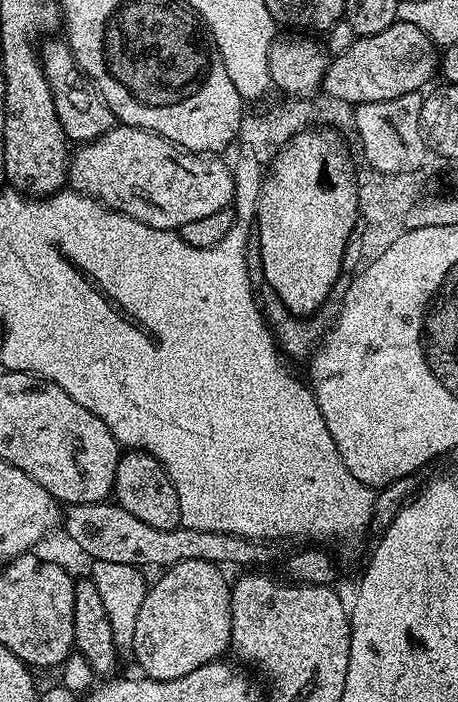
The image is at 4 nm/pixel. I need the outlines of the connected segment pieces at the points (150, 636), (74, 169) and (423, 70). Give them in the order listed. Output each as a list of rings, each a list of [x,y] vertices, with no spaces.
[[[182,561],[165,567],[160,577],[144,594],[142,610],[138,610],[138,622],[134,622],[134,638],[130,655],[149,680],[177,680],[202,666],[219,661],[232,642],[232,615],[230,580],[223,576],[221,565],[210,561]]]
[[[117,123],[96,140],[79,145],[71,153],[68,162],[68,179],[71,191],[92,196],[113,212],[121,212],[151,228],[178,230],[186,222],[206,218],[216,211],[227,209],[236,195],[236,183],[232,181],[232,169],[212,154],[188,152],[179,144],[172,144],[157,132]]]
[[[397,20],[386,26],[382,34],[359,37],[346,54],[335,57],[325,70],[322,92],[349,106],[382,102],[402,94],[420,92],[423,84],[433,83],[432,75],[435,77],[437,72],[437,45],[426,33],[418,30],[416,24]]]

